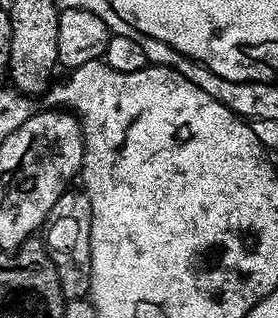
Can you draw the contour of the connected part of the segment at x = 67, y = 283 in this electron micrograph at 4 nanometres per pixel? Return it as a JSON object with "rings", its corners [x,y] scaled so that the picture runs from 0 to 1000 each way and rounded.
{"rings":[[[302,597],[234,601],[227,619],[183,645],[183,670],[162,686],[155,761],[212,858],[212,896],[237,943],[309,937],[327,896],[327,632]]]}

